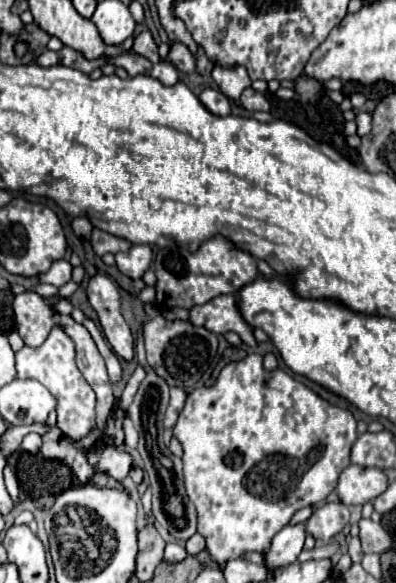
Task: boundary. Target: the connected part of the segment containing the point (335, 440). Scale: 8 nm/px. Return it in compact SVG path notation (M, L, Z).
M247 355L241 361L229 363L221 369L219 379L213 387L199 387L193 389L185 401L183 411L179 413L177 425L173 427L173 435L181 441L183 445L183 475L185 475L185 487L187 487L187 495L191 499L191 503L197 509L197 531L205 537L207 541L207 551L211 555L211 563L215 565L225 565L231 559L243 559L245 553L251 551L269 551L273 537L291 521L291 517L309 505L317 505L321 501L325 501L325 497L337 487L337 479L339 473L349 465L349 449L357 439L357 421L353 417L351 411L335 407L331 403L327 403L325 399L321 399L317 393L313 393L309 387L305 387L301 381L293 379L289 373L285 373L283 369L275 369L275 371L267 371L263 369L263 357L261 355Z

